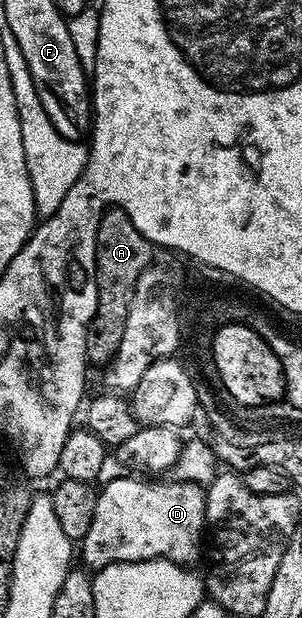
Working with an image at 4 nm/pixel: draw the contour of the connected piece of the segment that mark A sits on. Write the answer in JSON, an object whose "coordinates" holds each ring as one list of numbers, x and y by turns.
{"coordinates":[[109,207,100,215,96,226,96,251,94,254,94,288,96,310,88,323,86,355,94,366,107,366,122,343,122,330,126,328,126,315,130,315,130,303,142,271,153,264,154,246,147,241,122,210]]}

